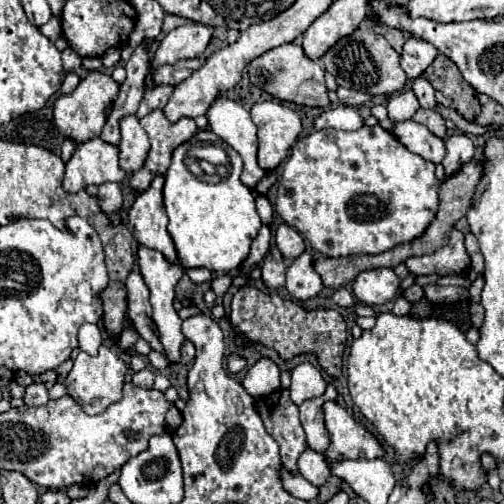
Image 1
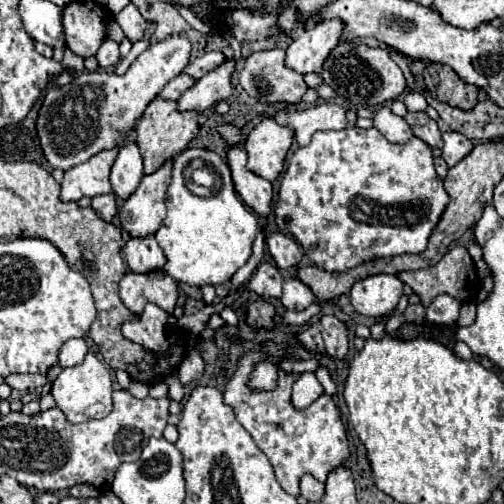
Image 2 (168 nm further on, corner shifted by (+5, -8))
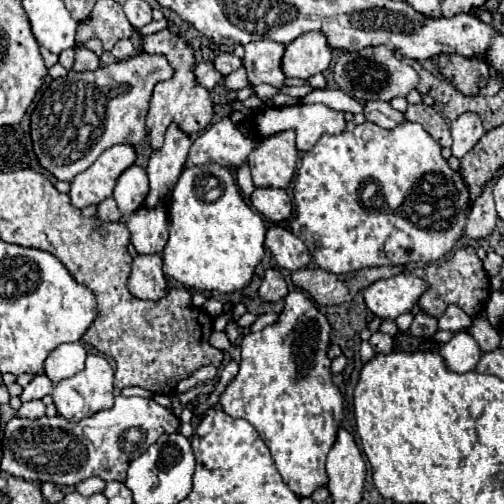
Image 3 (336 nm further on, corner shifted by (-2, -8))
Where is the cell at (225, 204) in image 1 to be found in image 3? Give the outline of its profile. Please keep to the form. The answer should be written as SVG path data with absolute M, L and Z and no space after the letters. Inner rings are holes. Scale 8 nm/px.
M218 164L184 168L168 206L170 238L162 252L164 274L176 282L208 290L208 292L236 292L250 284L258 262L264 258L264 234L266 226L258 212L254 212L240 196L234 176L228 168ZM202 172L216 172L216 180L222 184L222 196L216 202L204 202L194 192L194 180Z

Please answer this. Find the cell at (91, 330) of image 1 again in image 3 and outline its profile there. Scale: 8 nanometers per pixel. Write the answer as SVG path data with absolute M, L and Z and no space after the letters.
M80 342L60 344L46 356L44 374L56 384L64 378L78 374L84 368L84 360L86 360L86 350Z

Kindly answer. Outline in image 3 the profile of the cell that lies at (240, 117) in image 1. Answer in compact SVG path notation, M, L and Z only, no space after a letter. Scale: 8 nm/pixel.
M256 188L252 194L254 208L270 218L272 222L282 222L292 214L292 200L286 190L280 188Z

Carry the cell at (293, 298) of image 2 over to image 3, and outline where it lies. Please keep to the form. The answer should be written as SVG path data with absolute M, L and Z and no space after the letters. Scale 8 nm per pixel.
M302 290L290 292L284 298L284 302L286 306L280 312L276 324L270 324L260 332L244 336L240 370L220 394L220 406L228 416L248 420L262 434L262 440L270 448L282 480L296 496L304 498L310 496L316 488L328 484L326 454L336 442L336 430L342 424L342 394L332 382L332 372L330 372L332 360L328 358L328 348L330 348L328 318L316 308L316 304Z

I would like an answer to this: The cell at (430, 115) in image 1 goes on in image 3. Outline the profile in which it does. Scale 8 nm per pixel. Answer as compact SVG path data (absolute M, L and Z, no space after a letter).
M408 104L404 118L410 122L418 122L424 126L424 130L440 144L440 146L450 146L452 138L450 138L450 128L446 124L446 120L432 108L426 104Z

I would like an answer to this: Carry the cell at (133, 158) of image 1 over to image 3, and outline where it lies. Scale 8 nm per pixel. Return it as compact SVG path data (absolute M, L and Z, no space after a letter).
M130 166L122 172L114 188L114 200L122 216L134 214L148 196L148 176L146 170L140 166Z

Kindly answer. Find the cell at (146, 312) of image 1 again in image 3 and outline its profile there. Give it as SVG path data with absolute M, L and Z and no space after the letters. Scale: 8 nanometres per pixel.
M138 254L134 258L128 290L140 300L160 300L166 294L166 278L162 272L160 254Z

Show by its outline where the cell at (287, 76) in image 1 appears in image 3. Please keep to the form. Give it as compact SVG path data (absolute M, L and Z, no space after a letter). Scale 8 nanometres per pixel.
M258 40L244 46L244 66L248 70L248 80L252 86L272 84L280 88L284 84L284 74L280 60L284 54L284 44L272 40Z

